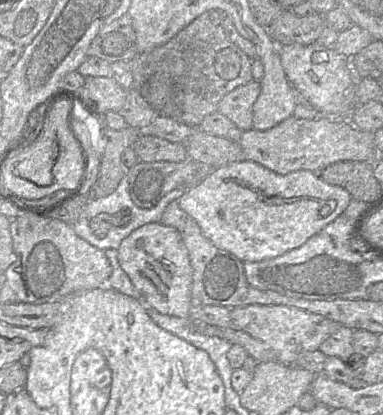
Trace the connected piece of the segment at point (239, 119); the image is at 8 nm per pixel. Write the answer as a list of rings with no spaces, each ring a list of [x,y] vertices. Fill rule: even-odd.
[[[252,80],[227,93],[217,111],[229,118],[240,130],[253,128],[253,105],[260,93],[260,81]]]

